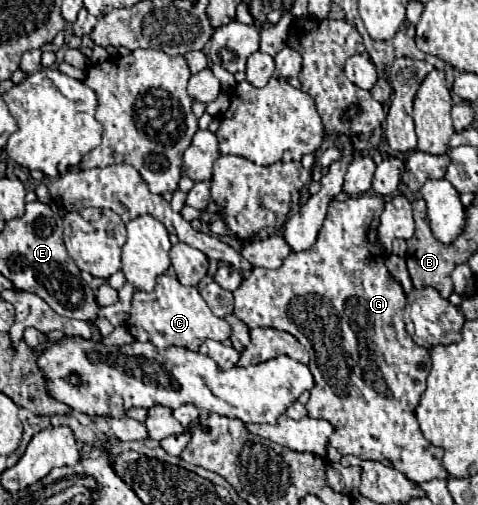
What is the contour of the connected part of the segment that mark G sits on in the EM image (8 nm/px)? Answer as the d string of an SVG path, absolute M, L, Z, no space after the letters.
M363 194L363 196L357 196L357 198L347 198L343 202L339 200L331 200L329 202L329 210L327 210L327 218L323 222L323 228L319 230L319 236L317 236L317 242L309 248L309 250L303 250L299 256L287 256L281 264L281 268L277 270L265 270L265 268L253 268L251 274L247 274L241 282L241 286L233 292L235 296L235 316L245 322L249 328L255 328L255 326L261 326L261 328L275 328L275 330L283 330L283 332L289 332L291 336L295 336L301 344L307 344L307 348L311 350L311 362L309 362L309 370L315 378L315 386L311 388L311 398L309 402L305 404L307 406L307 416L311 418L321 418L321 420L327 420L333 424L335 432L329 436L329 444L333 448L339 450L339 454L353 454L357 458L363 458L363 460L389 460L391 466L395 466L397 470L401 470L403 474L407 474L411 480L415 480L417 484L421 482L429 482L433 478L443 478L447 480L449 474L443 470L443 464L441 464L441 458L443 458L443 450L439 450L437 446L429 444L423 436L423 432L419 430L419 422L415 418L415 406L419 404L419 398L425 390L425 380L427 380L427 374L431 370L431 360L429 360L429 350L417 346L411 336L407 334L405 330L405 322L403 322L403 308L407 304L407 298L403 294L403 288L391 278L391 274L387 272L385 268L385 256L383 256L383 250L377 242L377 226L379 226L379 214L383 212L383 206L385 202L379 198L379 196L371 196L371 194Z

